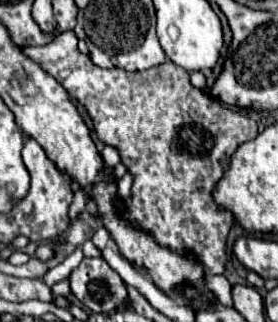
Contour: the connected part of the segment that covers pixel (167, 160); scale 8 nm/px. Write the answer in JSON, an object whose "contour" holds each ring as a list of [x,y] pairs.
{"contour":[[[64,32],[44,46],[24,46],[22,52],[24,56],[40,64],[44,72],[56,78],[56,82],[60,82],[66,92],[86,108],[98,140],[118,150],[120,162],[134,178],[132,194],[124,208],[124,220],[130,226],[136,226],[138,230],[142,228],[144,232],[152,234],[156,244],[176,254],[194,258],[202,264],[206,274],[222,274],[226,266],[226,238],[234,224],[234,218],[230,212],[214,204],[212,190],[228,170],[228,162],[234,150],[242,142],[256,138],[256,122],[242,112],[226,108],[202,90],[196,90],[190,84],[190,74],[170,60],[146,72],[126,72],[120,68],[104,70],[98,68],[88,56],[80,54],[76,44],[78,38],[74,36],[74,32]]]}

